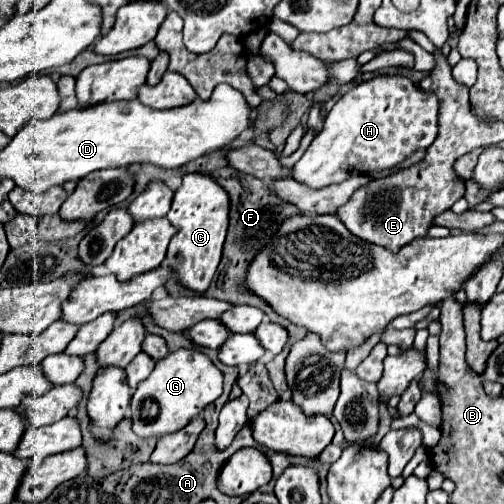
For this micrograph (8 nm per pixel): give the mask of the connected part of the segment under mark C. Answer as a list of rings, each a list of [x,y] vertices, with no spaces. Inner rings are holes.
[[[188,173],[182,177],[182,185],[174,193],[172,207],[166,215],[168,221],[178,227],[178,233],[172,237],[164,261],[176,273],[176,279],[182,287],[196,293],[204,293],[210,287],[222,255],[222,245],[228,229],[228,209],[228,193],[208,175]],[[176,257],[182,257],[182,263],[176,265]]]

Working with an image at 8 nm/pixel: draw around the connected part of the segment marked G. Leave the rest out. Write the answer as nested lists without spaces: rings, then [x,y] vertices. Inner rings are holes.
[[[178,349],[160,359],[150,377],[140,383],[132,395],[132,431],[140,439],[164,437],[188,425],[206,405],[222,393],[222,373],[214,363],[196,349]]]

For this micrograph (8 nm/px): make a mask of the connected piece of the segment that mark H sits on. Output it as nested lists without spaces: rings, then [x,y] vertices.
[[[384,75],[360,83],[340,97],[326,115],[324,129],[292,167],[292,177],[312,189],[322,189],[352,175],[392,169],[416,149],[432,145],[438,133],[438,107],[434,93],[420,91],[410,79],[400,75]]]

